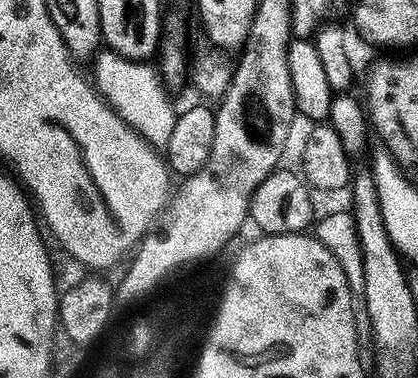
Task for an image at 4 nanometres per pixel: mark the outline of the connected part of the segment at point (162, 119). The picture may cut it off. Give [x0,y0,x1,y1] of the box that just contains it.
[93,48,177,147]

